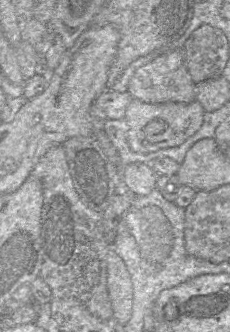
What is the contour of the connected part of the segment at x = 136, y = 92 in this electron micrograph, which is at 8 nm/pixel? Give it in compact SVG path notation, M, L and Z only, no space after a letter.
M183 49L170 50L137 68L128 83L127 92L133 99L151 104L190 103L195 100L195 84L187 70Z

